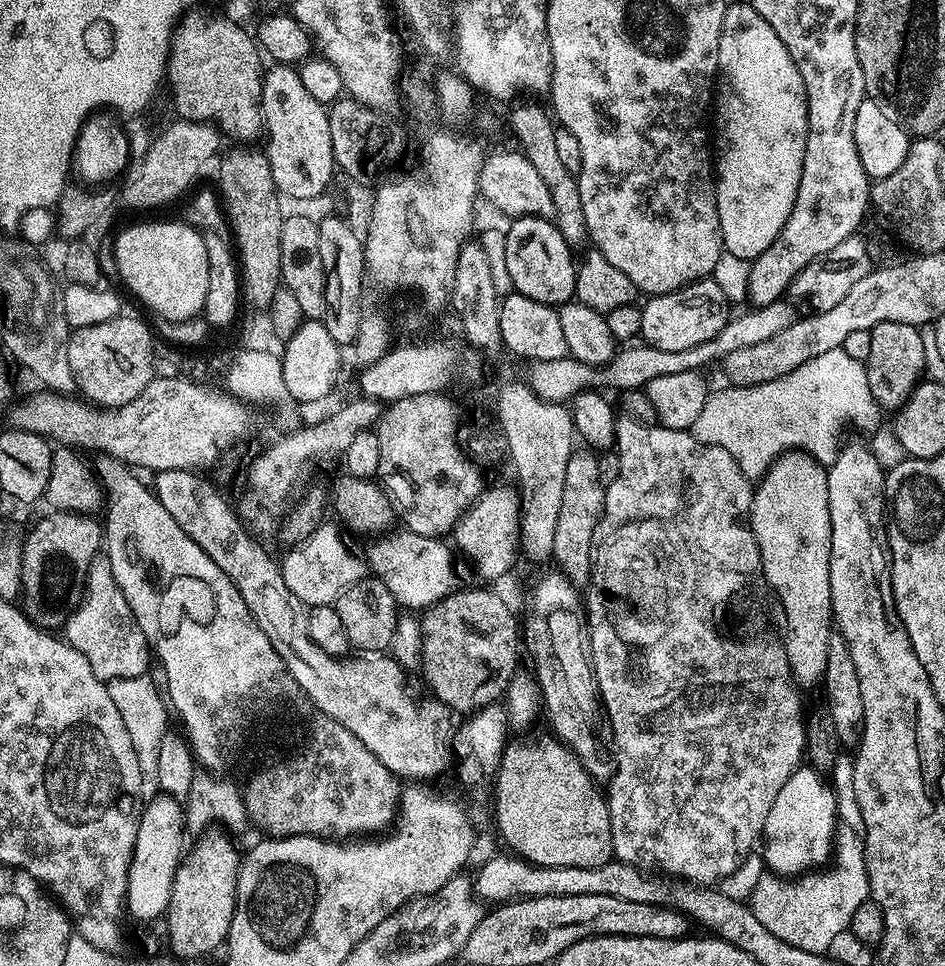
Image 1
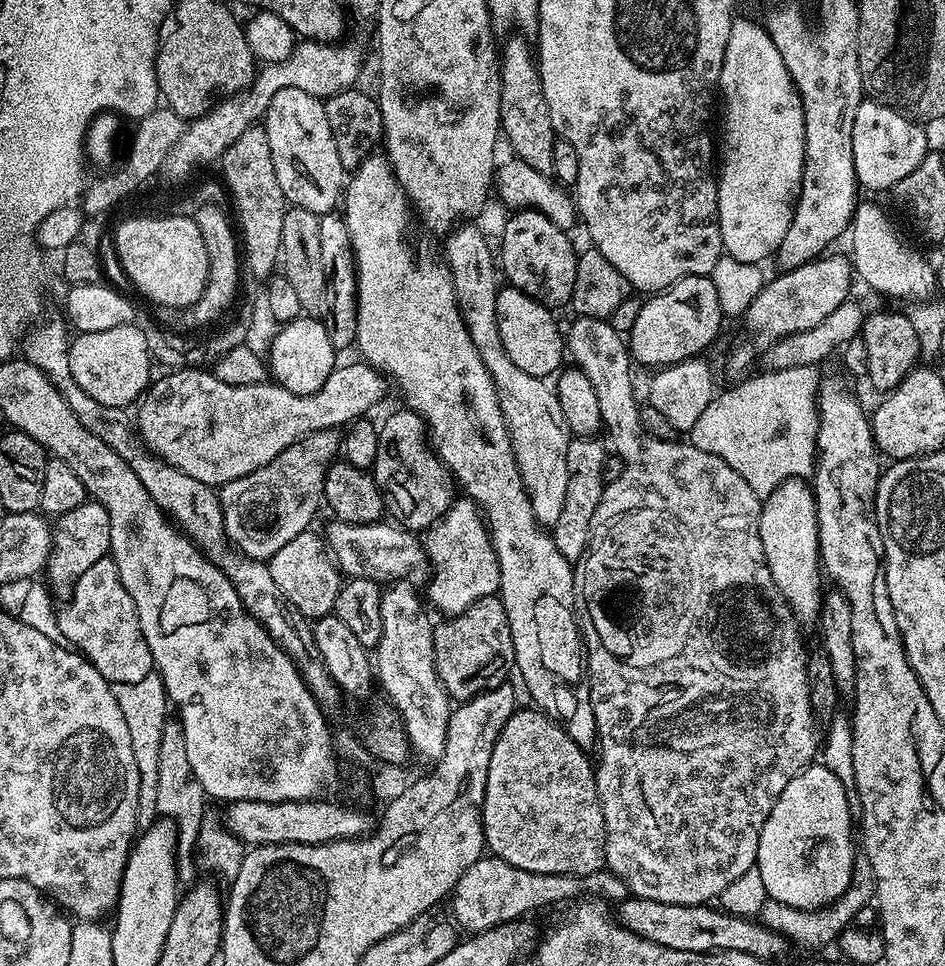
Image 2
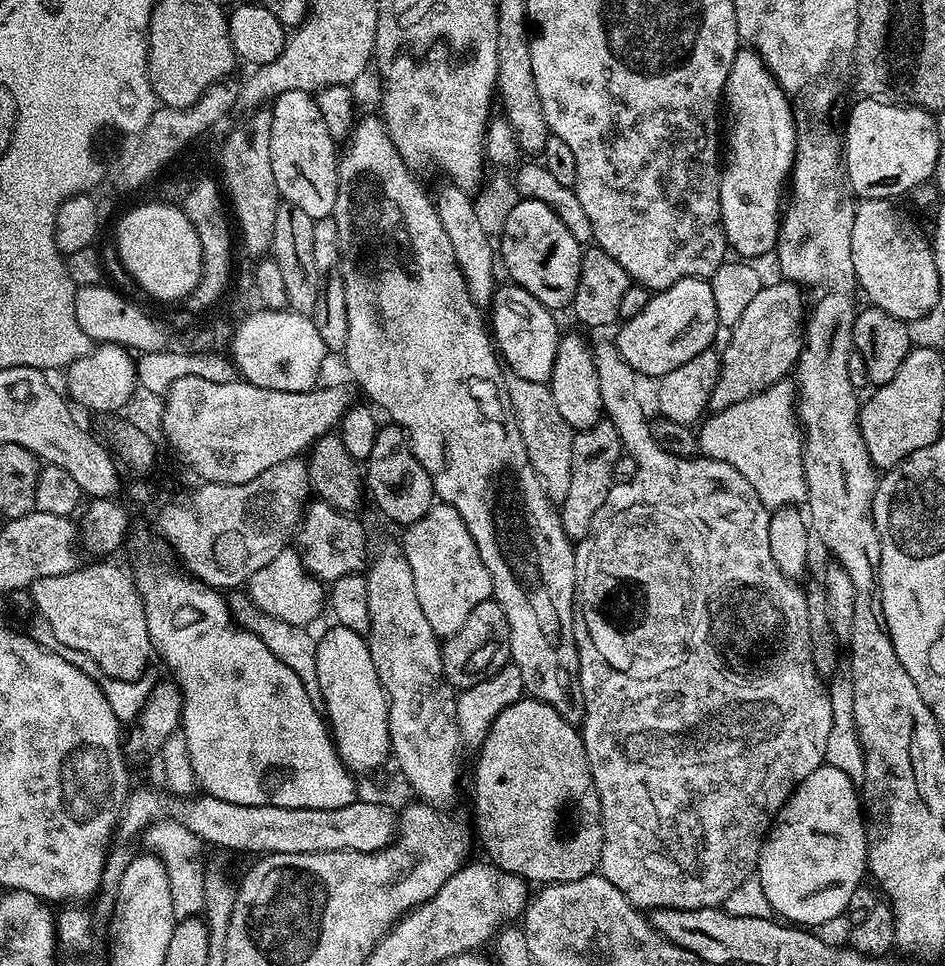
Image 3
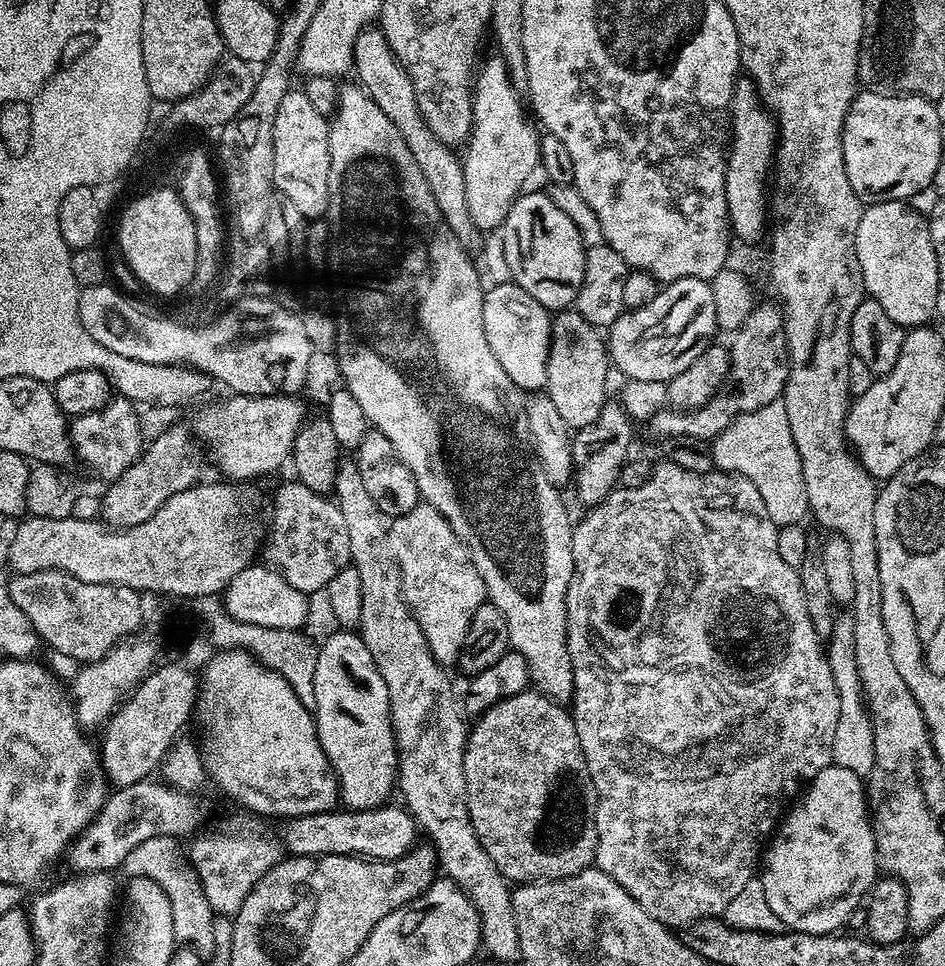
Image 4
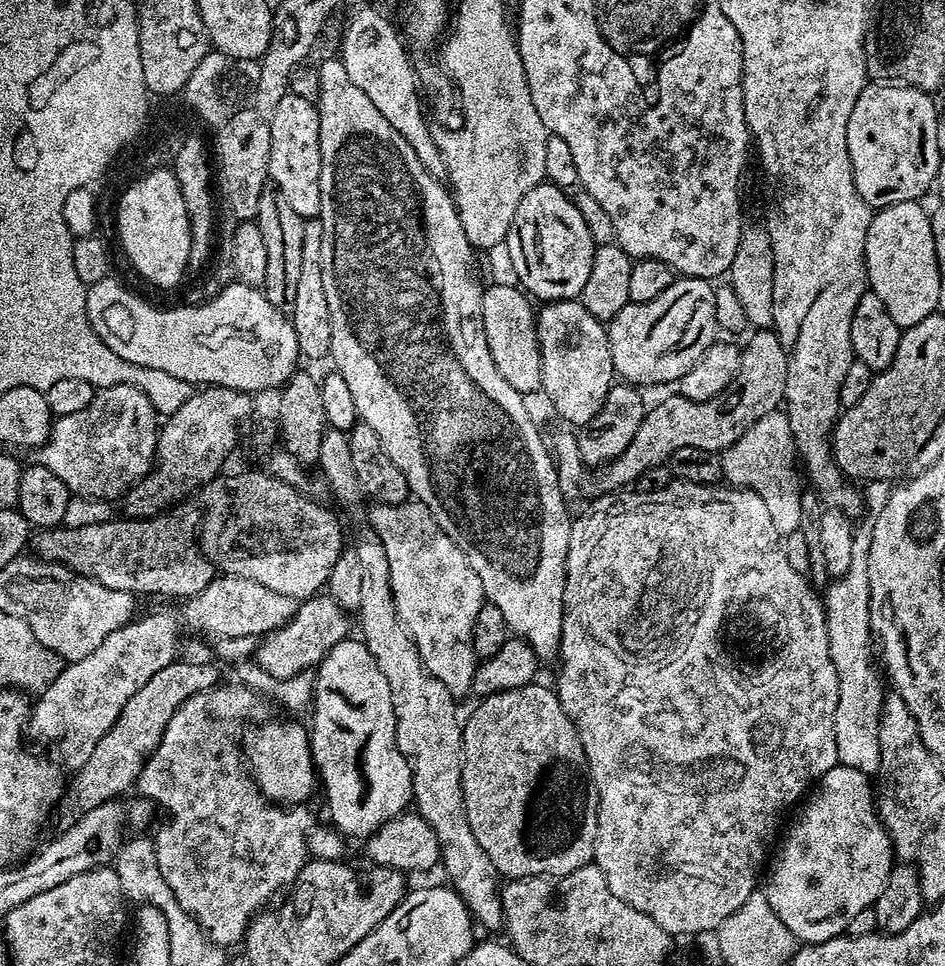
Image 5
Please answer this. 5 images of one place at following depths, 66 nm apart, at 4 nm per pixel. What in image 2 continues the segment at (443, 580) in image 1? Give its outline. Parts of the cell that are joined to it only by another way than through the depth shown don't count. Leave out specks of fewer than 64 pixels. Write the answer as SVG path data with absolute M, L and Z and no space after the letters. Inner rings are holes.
M333 519L331 523L322 536L332 559L336 561L336 567L345 577L377 582L407 582L413 586L423 585L429 579L428 556L417 533L392 522L351 524Z

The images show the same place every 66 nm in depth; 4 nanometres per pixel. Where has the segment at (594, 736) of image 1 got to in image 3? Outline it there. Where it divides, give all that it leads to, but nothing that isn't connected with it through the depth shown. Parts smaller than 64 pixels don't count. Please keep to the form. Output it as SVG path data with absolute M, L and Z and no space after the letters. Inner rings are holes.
M379 115L368 116L365 120L357 119L348 146L345 152L343 149L338 160L338 198L334 202L334 210L330 218L338 226L338 238L340 239L338 279L344 283L344 297L346 298L346 346L343 355L349 367L349 374L354 384L357 384L369 396L367 399L381 413L382 411L388 412L389 418L392 419L389 421L395 427L406 430L407 443L432 480L433 493L443 503L454 506L458 514L462 514L462 522L466 522L470 530L470 538L474 538L474 546L478 546L478 554L486 570L490 570L492 596L500 603L508 619L510 650L512 651L511 663L516 664L518 670L522 670L525 693L533 700L541 700L554 706L554 710L558 710L562 718L566 718L571 724L579 725L584 718L584 699L580 685L581 649L576 642L577 629L572 628L576 598L574 544L562 530L557 505L548 499L542 482L526 454L526 442L522 442L522 434L516 425L516 417L512 415L506 403L505 393L502 391L502 376L500 380L502 364L498 359L491 337L488 335L485 319L483 322L480 318L481 309L477 308L470 298L470 290L466 290L466 278L462 278L462 270L458 270L458 258L454 258L450 237L446 235L446 229L442 226L442 218L438 218L433 197L429 193L427 196L423 186L412 177L415 176L413 169L408 167L402 154L398 154L394 142L390 142L390 134L384 129L383 119Z

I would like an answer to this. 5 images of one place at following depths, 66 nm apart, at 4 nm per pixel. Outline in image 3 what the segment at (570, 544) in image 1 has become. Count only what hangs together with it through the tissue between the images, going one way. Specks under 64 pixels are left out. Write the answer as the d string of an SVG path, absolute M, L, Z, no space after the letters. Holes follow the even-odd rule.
M602 418L594 426L579 429L572 437L572 453L570 454L570 487L564 503L559 505L562 530L568 539L579 542L587 537L590 526L594 522L594 514L602 502L606 502L606 494L610 494L616 472L616 463L622 457L622 445L618 438L618 430L612 423Z

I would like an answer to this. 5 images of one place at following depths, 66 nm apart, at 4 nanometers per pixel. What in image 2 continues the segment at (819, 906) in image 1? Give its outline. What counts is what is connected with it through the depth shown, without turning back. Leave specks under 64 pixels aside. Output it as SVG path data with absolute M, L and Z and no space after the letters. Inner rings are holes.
M860 854L856 857L856 865L852 871L852 881L846 891L826 908L817 908L811 912L786 906L777 900L766 901L759 914L760 923L766 925L770 930L782 934L793 945L801 944L804 948L820 948L823 944L831 945L836 937L853 923L852 920L867 904L873 903L876 894L876 879L874 870L867 858Z

